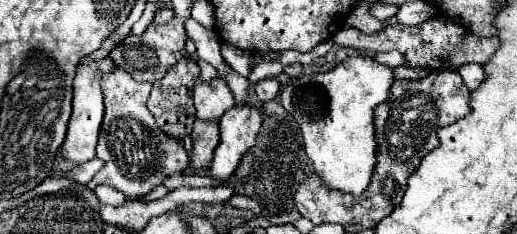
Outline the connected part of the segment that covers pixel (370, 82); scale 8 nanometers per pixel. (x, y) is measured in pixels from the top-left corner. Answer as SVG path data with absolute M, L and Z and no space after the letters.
M349 57L335 69L317 75L299 75L289 81L289 85L281 93L281 105L285 109L293 109L291 115L299 123L305 139L305 153L313 163L313 173L327 185L329 189L345 191L359 197L373 175L375 169L375 107L389 97L389 89L393 85L393 71L385 65L379 65L371 57Z

